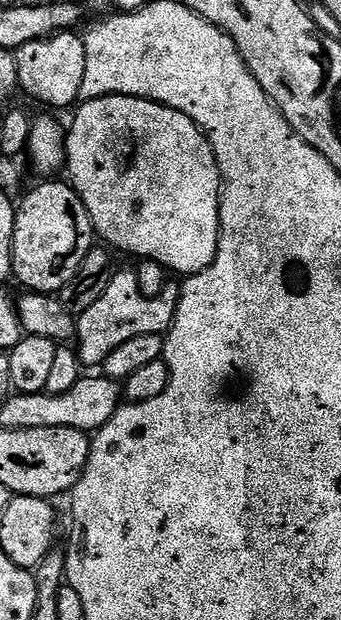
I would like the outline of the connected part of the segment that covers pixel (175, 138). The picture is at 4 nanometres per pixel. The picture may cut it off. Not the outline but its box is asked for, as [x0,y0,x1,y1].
[65,97,223,275]

